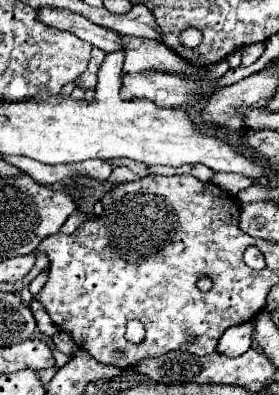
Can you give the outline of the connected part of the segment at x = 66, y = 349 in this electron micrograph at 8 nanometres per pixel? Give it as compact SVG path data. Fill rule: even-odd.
M59 331L59 333L53 335L53 343L57 345L59 351L63 351L67 355L73 355L77 351L77 345L73 343L73 339L69 339L69 335L65 335L63 331Z

